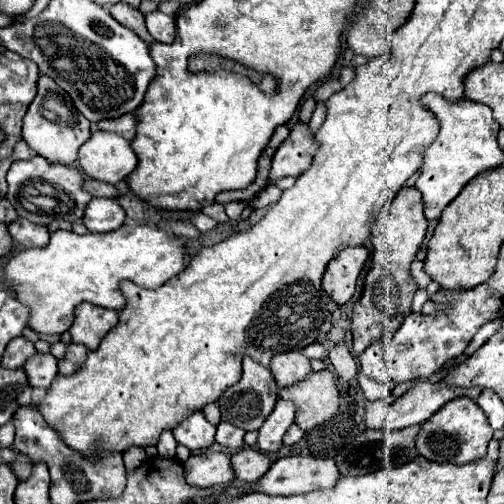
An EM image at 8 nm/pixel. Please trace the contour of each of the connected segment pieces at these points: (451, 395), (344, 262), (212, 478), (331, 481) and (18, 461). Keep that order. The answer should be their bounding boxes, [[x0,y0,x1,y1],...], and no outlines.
[[366,380,482,430],[322,246,368,304],[184,450,234,488],[252,456,340,496],[10,452,34,482]]

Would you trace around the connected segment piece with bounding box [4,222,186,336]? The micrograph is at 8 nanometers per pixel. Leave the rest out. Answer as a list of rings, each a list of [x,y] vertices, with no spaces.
[[[128,222],[122,228],[106,234],[84,234],[78,236],[74,232],[56,230],[50,234],[50,242],[46,248],[30,248],[22,250],[16,256],[12,256],[4,266],[4,284],[12,290],[16,300],[30,308],[28,326],[38,334],[64,334],[72,324],[72,312],[80,302],[90,302],[100,308],[108,310],[120,310],[124,308],[124,296],[118,288],[120,280],[132,280],[134,284],[142,288],[158,288],[164,282],[168,282],[172,276],[176,276],[180,270],[184,270],[184,242],[180,238],[168,238],[166,232],[160,228],[152,228],[146,224],[134,224]]]

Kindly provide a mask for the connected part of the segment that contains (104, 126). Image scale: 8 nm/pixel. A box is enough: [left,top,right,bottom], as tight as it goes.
[94,114,136,142]

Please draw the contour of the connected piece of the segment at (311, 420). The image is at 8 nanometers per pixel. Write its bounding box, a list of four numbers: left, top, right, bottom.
[278,370,338,430]

